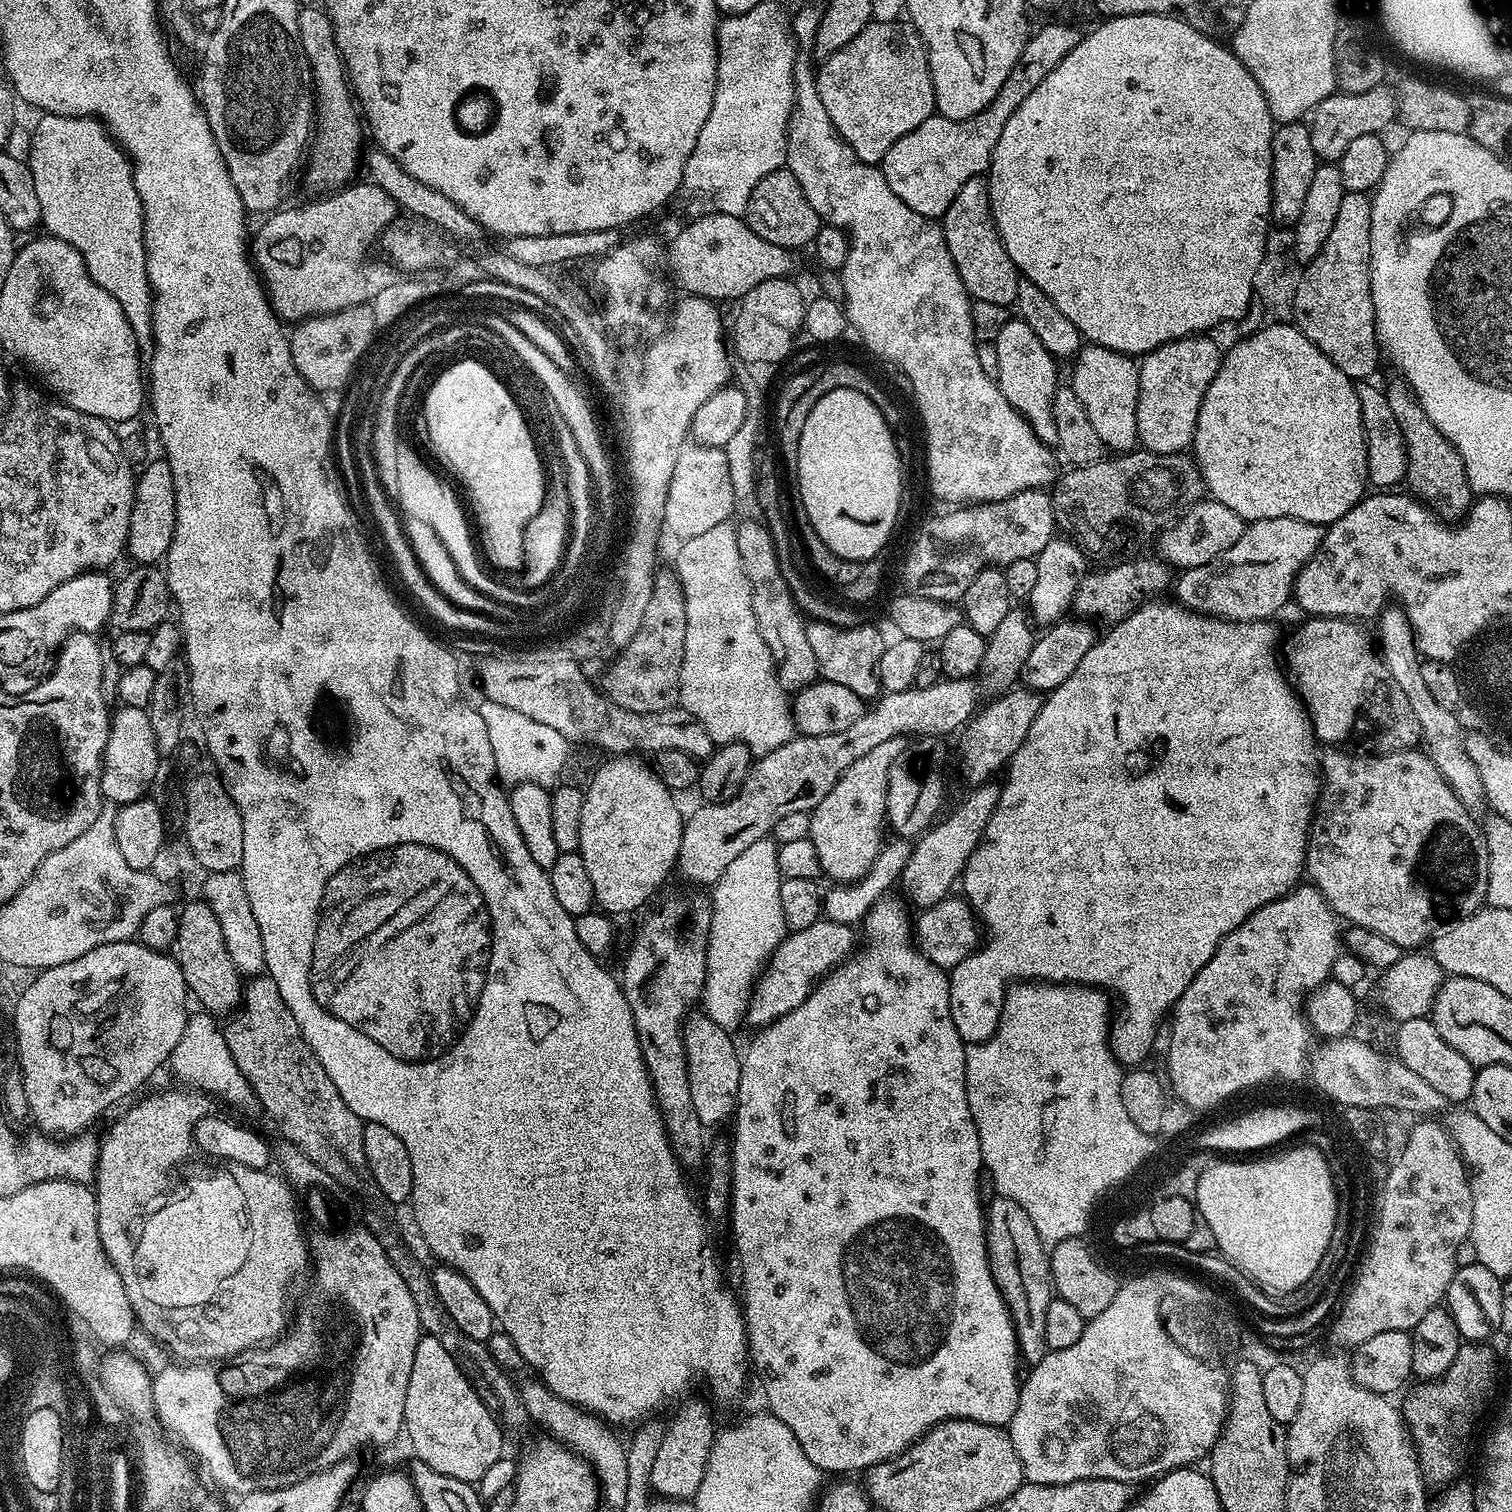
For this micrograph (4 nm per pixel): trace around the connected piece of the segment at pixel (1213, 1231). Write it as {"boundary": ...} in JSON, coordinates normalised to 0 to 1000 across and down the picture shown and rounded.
{"boundary":[[[863,759],[852,759],[847,765],[839,765],[837,767],[820,766],[823,767],[800,769],[791,782],[791,799],[798,806],[800,818],[804,825],[807,825],[806,830],[833,852],[844,856],[856,854],[869,843],[883,812],[884,786],[880,772],[872,760]]]}

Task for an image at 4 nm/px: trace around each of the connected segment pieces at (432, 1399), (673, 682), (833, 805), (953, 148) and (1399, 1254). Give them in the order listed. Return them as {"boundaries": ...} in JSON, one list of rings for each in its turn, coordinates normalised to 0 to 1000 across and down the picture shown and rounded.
{"boundaries":[[[[282,882],[278,883],[276,890],[274,893],[274,903],[271,903],[271,917],[269,917],[269,933],[267,933],[267,946],[270,947],[270,952],[272,954],[274,965],[282,967],[282,970],[290,972],[290,975],[295,975],[295,978],[303,978],[306,980],[314,982],[333,962],[334,948],[331,941],[325,937],[325,933],[316,925],[313,917],[306,909],[303,901],[298,898],[298,895],[292,891],[290,885]]],[[[435,378],[430,401],[422,419],[409,432],[399,447],[399,457],[409,467],[419,471],[435,471],[448,468],[450,462],[450,444],[454,427],[454,396],[446,378]]],[[[597,487],[589,488],[589,491],[581,491],[578,496],[575,496],[560,509],[560,512],[552,517],[552,522],[549,522],[549,525],[546,525],[546,528],[537,535],[534,555],[538,557],[538,562],[541,562],[543,577],[548,579],[550,583],[562,585],[565,582],[569,582],[575,573],[578,573],[586,551],[586,522],[589,517],[589,507],[591,507],[599,494],[599,489]]],[[[693,16],[681,23],[676,36],[673,36],[673,41],[671,41],[671,46],[668,46],[668,52],[663,54],[663,60],[647,75],[644,75],[638,79],[629,79],[625,77],[618,75],[612,78],[607,83],[604,83],[603,87],[597,89],[589,99],[586,99],[585,105],[581,110],[585,114],[586,120],[589,120],[589,126],[604,139],[604,142],[610,142],[612,145],[618,146],[628,139],[628,134],[631,134],[631,128],[642,120],[642,118],[651,116],[653,113],[657,97],[660,97],[660,91],[663,91],[663,86],[665,81],[679,64],[688,54],[692,52],[692,49],[713,30],[716,26],[716,21],[714,21],[709,16]]],[[[942,739],[938,742],[938,754],[930,753],[928,755],[923,771],[921,772],[920,771],[915,778],[915,792],[913,794],[910,813],[905,820],[905,826],[899,833],[894,853],[888,855],[888,862],[880,874],[881,886],[884,892],[896,893],[901,888],[906,888],[909,882],[917,882],[917,880],[933,882],[938,873],[958,856],[958,851],[964,838],[963,830],[968,823],[969,825],[974,813],[974,781],[966,760],[960,755],[960,749],[954,743],[949,743],[948,741]]]]}

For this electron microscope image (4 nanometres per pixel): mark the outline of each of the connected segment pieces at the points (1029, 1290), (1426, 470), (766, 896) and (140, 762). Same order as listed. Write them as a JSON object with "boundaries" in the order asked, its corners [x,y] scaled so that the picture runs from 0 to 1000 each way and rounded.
{"boundaries":[[[[659,790],[652,799],[652,819],[653,821],[653,837],[656,841],[657,848],[667,865],[669,872],[669,878],[672,880],[672,891],[678,903],[682,903],[689,901],[689,898],[694,894],[692,888],[692,866],[697,858],[696,851],[696,841],[693,837],[694,826],[688,821],[687,813],[684,813],[684,808],[681,808],[681,803],[673,798],[673,795],[668,795],[668,792]]],[[[923,250],[915,257],[915,263],[919,266],[919,271],[922,271],[922,276],[927,284],[929,295],[931,298],[931,314],[930,315],[931,325],[936,328],[940,333],[944,333],[953,344],[963,345],[970,339],[975,333],[975,326],[968,304],[964,298],[946,279],[943,271],[940,271],[937,265],[936,261],[928,250]]],[[[482,575],[478,578],[478,581],[470,588],[471,609],[468,618],[468,646],[466,650],[464,659],[464,669],[475,679],[486,683],[486,680],[493,677],[495,671],[495,661],[497,659],[497,654],[501,646],[506,642],[510,636],[513,627],[519,622],[520,614],[517,607],[517,594],[515,594],[516,583],[515,577],[487,577]]],[[[77,468],[73,476],[67,507],[65,511],[67,527],[77,533],[96,528],[99,526],[98,521],[103,516],[106,505],[107,501],[103,495],[102,483],[100,482],[97,470],[95,468]]]]}

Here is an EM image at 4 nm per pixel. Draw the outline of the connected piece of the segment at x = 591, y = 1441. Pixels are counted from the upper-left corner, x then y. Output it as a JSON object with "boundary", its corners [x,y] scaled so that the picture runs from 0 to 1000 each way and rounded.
{"boundary":[[[353,913],[349,916],[346,916],[344,920],[346,930],[348,931],[350,938],[360,943],[360,946],[368,952],[370,954],[386,963],[394,974],[395,979],[397,983],[397,987],[401,995],[406,996],[410,999],[414,993],[413,971],[415,970],[414,959],[412,954],[405,948],[405,945],[396,937],[392,934],[388,934],[377,929],[372,925],[369,925],[366,921],[358,915],[356,913]]]}

